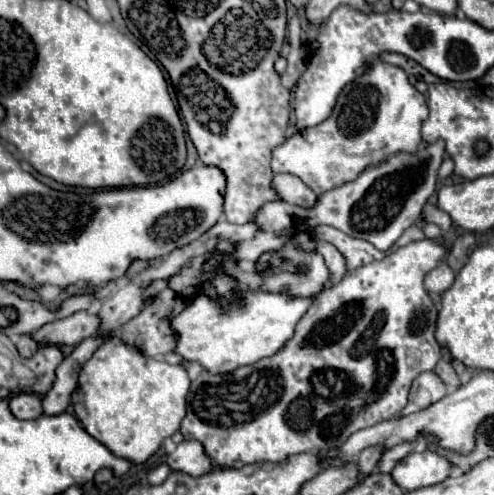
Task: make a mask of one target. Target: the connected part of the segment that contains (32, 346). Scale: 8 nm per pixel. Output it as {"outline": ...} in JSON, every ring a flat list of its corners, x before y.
{"outline":[[21,335,19,341,17,341,17,351,19,351,19,355,21,355,23,359,33,357,33,353,37,351,37,347,39,347,39,345,37,345,29,335]]}

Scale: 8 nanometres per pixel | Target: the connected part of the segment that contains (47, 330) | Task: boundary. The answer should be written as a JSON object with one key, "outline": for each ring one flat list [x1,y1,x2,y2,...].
{"outline":[[77,311,65,319,57,319,43,325,35,333,31,333,31,337,39,345,69,347,69,345,79,345,83,339,95,335,97,327,99,327,99,317,87,315,85,311]]}

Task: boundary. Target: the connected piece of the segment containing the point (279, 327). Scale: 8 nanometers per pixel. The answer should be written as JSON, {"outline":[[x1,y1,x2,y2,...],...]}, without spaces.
{"outline":[[247,291,243,293,243,303,245,305,229,305,229,313,223,311,219,303,213,303,209,297,199,295,189,303,177,317,171,319,171,329,175,337,175,353,183,357,185,361,195,361,199,363,205,371,213,375,225,375,229,371,235,371,237,367,257,363,259,359,265,359,273,355,273,351,281,349,281,343,293,335,295,323,301,319,301,315,307,311,311,299,299,299,299,297,285,297,285,295,271,295,271,293,257,293,257,291]]}

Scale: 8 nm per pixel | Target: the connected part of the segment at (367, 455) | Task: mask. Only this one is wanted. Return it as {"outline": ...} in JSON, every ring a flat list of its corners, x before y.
{"outline":[[371,447,371,449,365,449,365,451,359,455,359,461,357,461,359,479,363,479,363,477,367,477,371,471,375,471,375,465,377,465,381,453,383,453,381,447]]}

